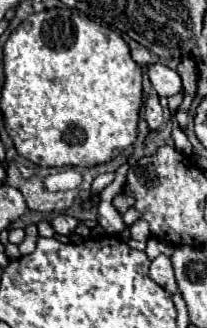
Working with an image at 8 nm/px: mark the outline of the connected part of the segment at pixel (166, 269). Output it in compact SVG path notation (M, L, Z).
M159 254L149 268L149 276L151 280L155 280L159 286L163 286L169 294L177 292L177 282L175 282L175 274L173 274L173 264L171 258L167 258L165 254Z

